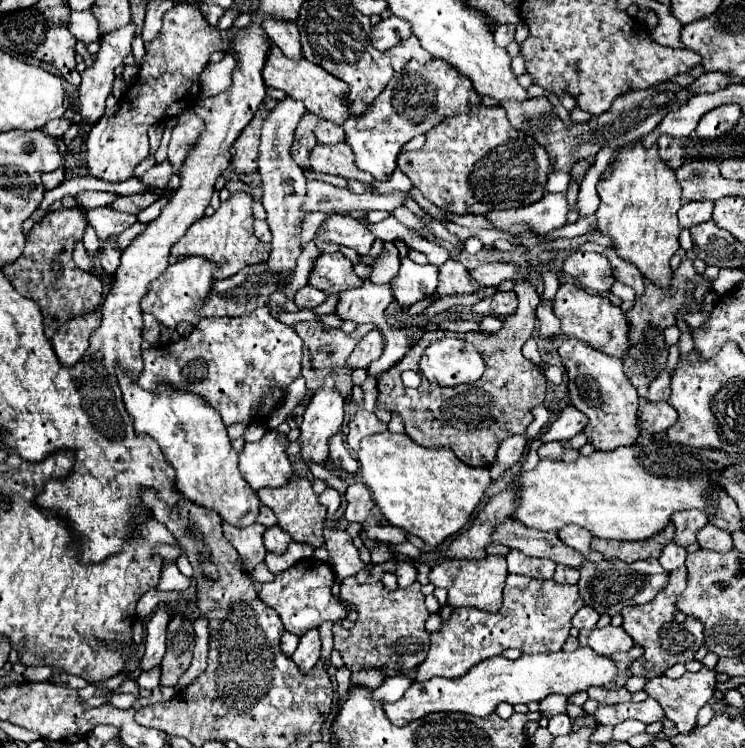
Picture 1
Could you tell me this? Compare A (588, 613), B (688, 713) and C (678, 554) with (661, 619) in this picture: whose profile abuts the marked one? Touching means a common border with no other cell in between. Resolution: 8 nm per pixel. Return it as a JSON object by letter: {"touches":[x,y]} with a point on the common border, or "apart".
{"A":"apart","B":{"touches":[656,676]},"C":{"touches":[677,568]}}

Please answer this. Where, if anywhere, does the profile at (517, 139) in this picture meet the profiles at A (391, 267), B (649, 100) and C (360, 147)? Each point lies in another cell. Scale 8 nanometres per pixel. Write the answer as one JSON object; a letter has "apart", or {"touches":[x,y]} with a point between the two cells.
{"A":"apart","B":{"touches":[527,134]},"C":{"touches":[452,115]}}

